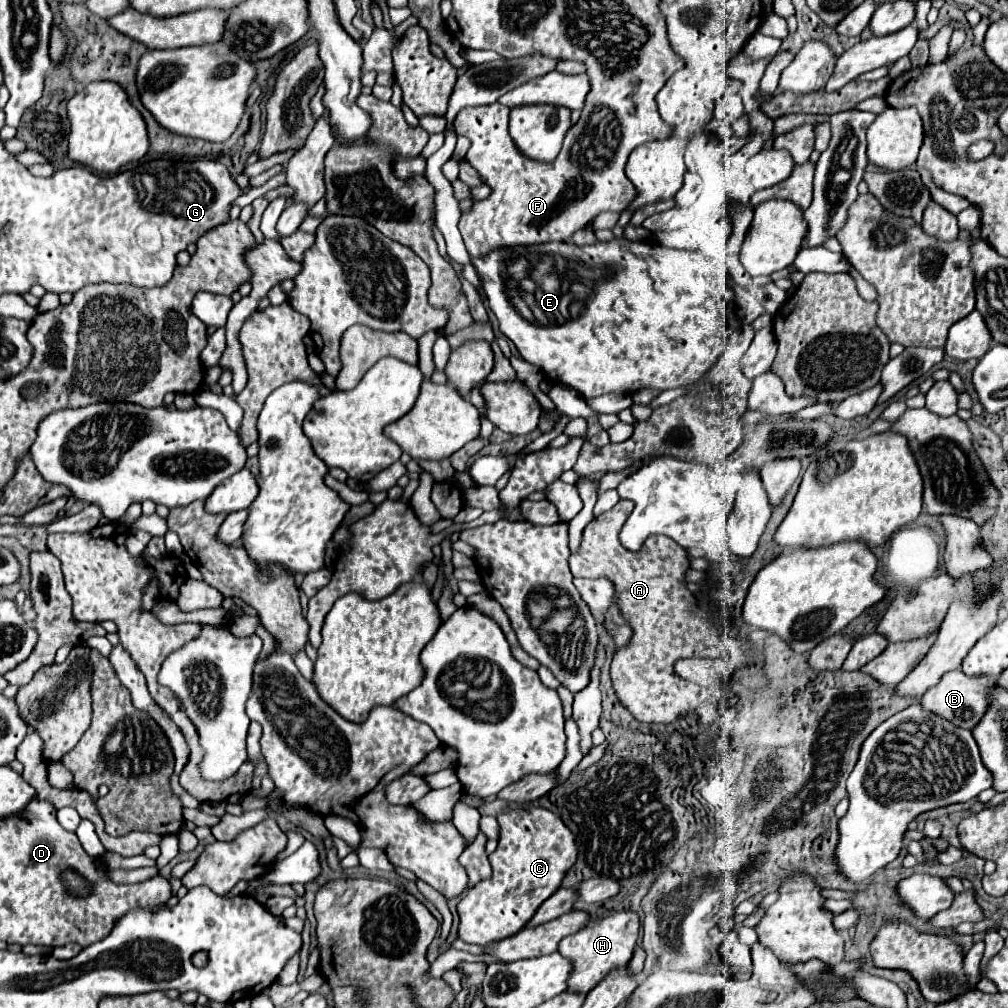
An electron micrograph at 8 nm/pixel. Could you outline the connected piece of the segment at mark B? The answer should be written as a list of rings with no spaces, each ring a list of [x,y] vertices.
[[[953,670],[953,672],[947,672],[937,686],[927,690],[927,694],[921,698],[921,706],[923,706],[923,710],[933,712],[933,714],[941,716],[943,720],[953,722],[959,728],[971,730],[981,720],[981,716],[987,708],[987,688],[991,688],[993,684],[995,684],[995,678],[985,678],[985,676],[971,678],[963,670]]]

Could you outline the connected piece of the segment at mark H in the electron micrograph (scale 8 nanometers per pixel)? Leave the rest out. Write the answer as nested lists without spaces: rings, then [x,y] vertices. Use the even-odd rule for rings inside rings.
[[[617,912],[617,914],[611,914],[603,920],[595,920],[595,922],[587,924],[585,930],[581,930],[573,936],[563,938],[563,942],[559,942],[559,954],[573,964],[573,972],[567,980],[567,992],[587,994],[613,970],[625,968],[629,964],[629,960],[633,958],[637,934],[639,934],[637,914]]]

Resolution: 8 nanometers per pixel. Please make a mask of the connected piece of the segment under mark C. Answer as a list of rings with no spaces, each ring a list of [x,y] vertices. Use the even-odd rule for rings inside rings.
[[[529,808],[529,810],[503,810],[497,816],[501,834],[499,834],[499,846],[493,854],[489,854],[489,862],[493,868],[491,878],[477,882],[473,888],[469,888],[459,904],[459,938],[469,944],[489,944],[493,940],[503,940],[513,934],[517,934],[537,912],[537,908],[561,886],[561,880],[565,872],[575,864],[577,848],[575,848],[575,838],[569,832],[569,828],[555,816],[553,812],[545,808]]]

